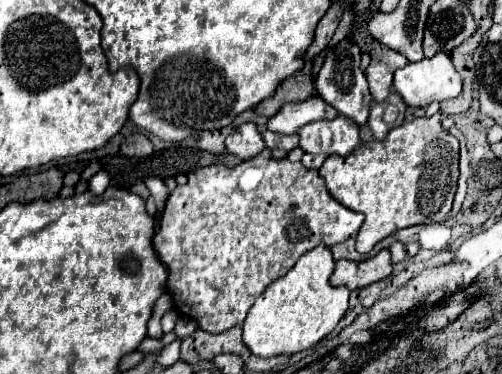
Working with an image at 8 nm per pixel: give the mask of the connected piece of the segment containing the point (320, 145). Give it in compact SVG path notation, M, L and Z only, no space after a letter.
M337 116L333 120L313 122L299 130L299 146L311 154L351 154L363 140L359 136L359 126L345 116Z

